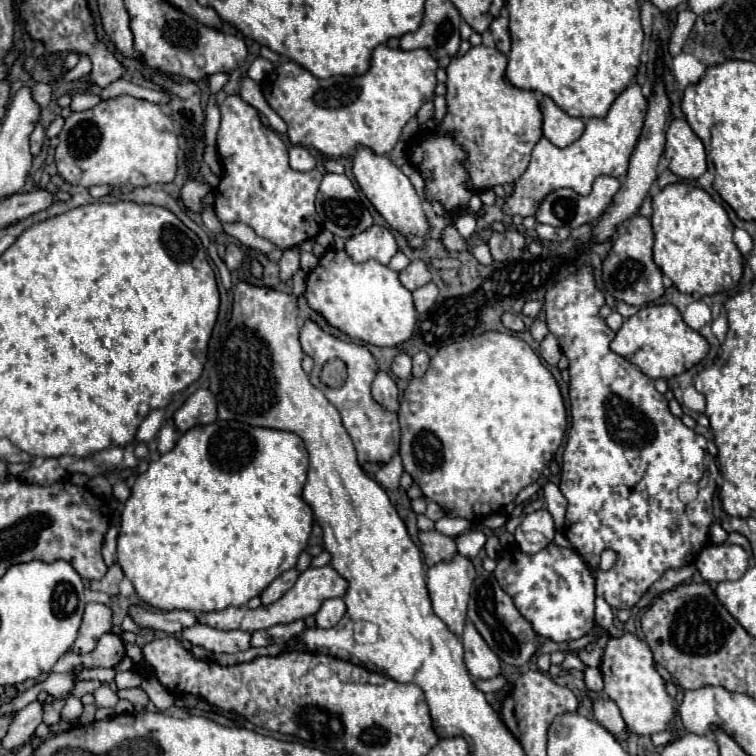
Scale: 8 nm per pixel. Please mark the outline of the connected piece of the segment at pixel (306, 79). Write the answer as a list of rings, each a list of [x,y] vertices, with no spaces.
[[[378,45],[372,51],[370,69],[358,77],[316,79],[298,63],[288,61],[276,69],[272,79],[262,83],[268,105],[288,125],[292,145],[314,147],[326,157],[348,157],[356,147],[368,147],[376,155],[394,149],[402,135],[402,127],[414,117],[420,105],[434,99],[436,59],[426,49],[402,51]]]

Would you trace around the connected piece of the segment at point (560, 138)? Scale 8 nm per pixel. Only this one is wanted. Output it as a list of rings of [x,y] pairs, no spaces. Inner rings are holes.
[[[544,97],[540,101],[540,109],[544,115],[542,133],[556,147],[566,147],[582,135],[582,131],[584,131],[582,119],[566,115],[550,97]]]

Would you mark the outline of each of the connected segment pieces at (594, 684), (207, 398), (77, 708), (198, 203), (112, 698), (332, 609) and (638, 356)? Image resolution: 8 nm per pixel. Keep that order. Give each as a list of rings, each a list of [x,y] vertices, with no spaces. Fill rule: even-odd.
[[[586,667],[584,671],[584,681],[586,681],[586,687],[594,693],[600,693],[602,691],[602,673],[600,669],[596,667]]]
[[[198,389],[174,413],[174,423],[182,433],[194,425],[212,423],[214,419],[216,419],[216,399],[212,397],[210,389]]]
[[[68,697],[68,703],[64,705],[64,709],[60,713],[60,719],[62,721],[76,721],[80,715],[82,715],[82,703],[80,703],[80,699]]]
[[[192,177],[186,181],[182,187],[182,201],[188,209],[200,211],[202,209],[202,197],[210,191],[212,187],[206,181],[192,181]]]
[[[102,685],[100,689],[96,689],[94,697],[96,697],[96,707],[114,707],[118,701],[116,693],[108,685]]]
[[[340,597],[338,599],[328,599],[328,601],[322,603],[320,611],[314,615],[316,625],[322,627],[322,629],[330,629],[342,619],[344,611],[346,611],[346,605],[344,605],[344,601]]]
[[[666,303],[646,305],[636,315],[626,319],[610,343],[610,349],[636,365],[644,375],[652,379],[670,379],[698,365],[708,353],[708,341],[682,321],[680,311],[674,305]]]

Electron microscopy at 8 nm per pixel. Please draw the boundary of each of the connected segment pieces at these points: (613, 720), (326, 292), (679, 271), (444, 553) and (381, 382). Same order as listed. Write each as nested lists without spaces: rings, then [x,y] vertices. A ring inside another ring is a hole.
[[[596,697],[592,699],[592,711],[594,711],[594,719],[604,725],[616,739],[626,739],[626,723],[616,707],[614,701],[604,699],[604,697]]]
[[[328,249],[314,271],[308,273],[306,293],[308,305],[316,309],[328,325],[378,347],[394,347],[410,339],[416,325],[416,309],[412,293],[400,285],[398,273],[370,259],[354,263],[344,249]]]
[[[690,183],[666,185],[652,197],[654,263],[672,279],[680,293],[714,295],[730,291],[742,279],[744,259],[732,241],[734,225],[728,213],[704,189]]]
[[[438,531],[420,533],[420,543],[422,543],[422,553],[424,553],[428,567],[442,563],[442,561],[452,561],[452,557],[458,553],[456,541]]]
[[[378,373],[374,383],[372,383],[372,397],[388,411],[398,413],[400,403],[398,403],[398,387],[394,383],[394,379],[388,373]]]

